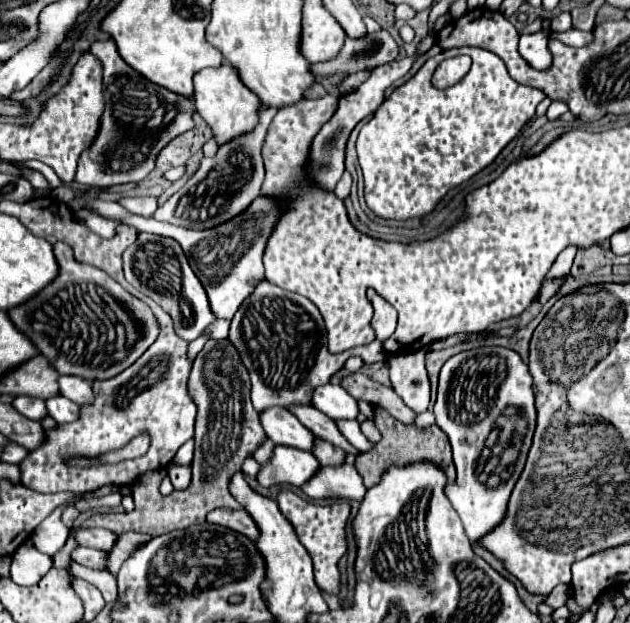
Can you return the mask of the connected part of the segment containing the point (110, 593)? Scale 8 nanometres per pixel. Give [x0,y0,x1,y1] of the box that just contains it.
[71,563,117,603]

